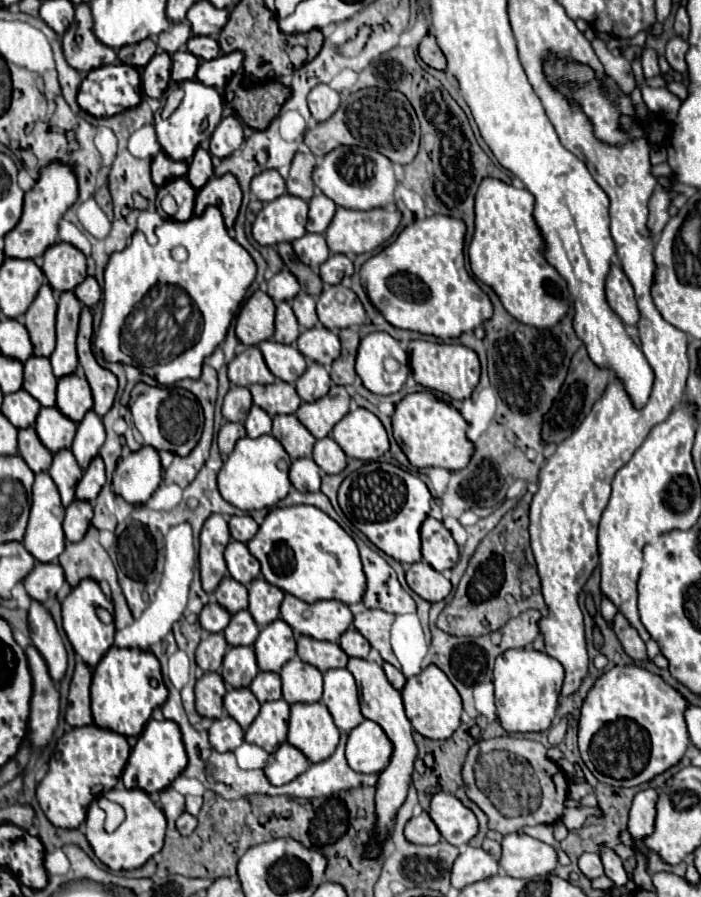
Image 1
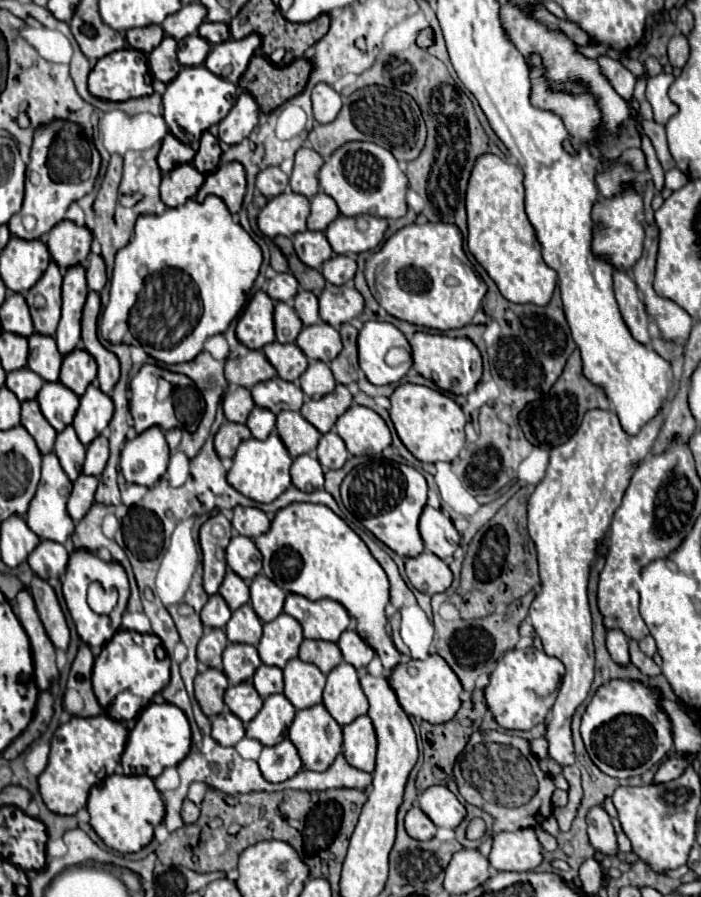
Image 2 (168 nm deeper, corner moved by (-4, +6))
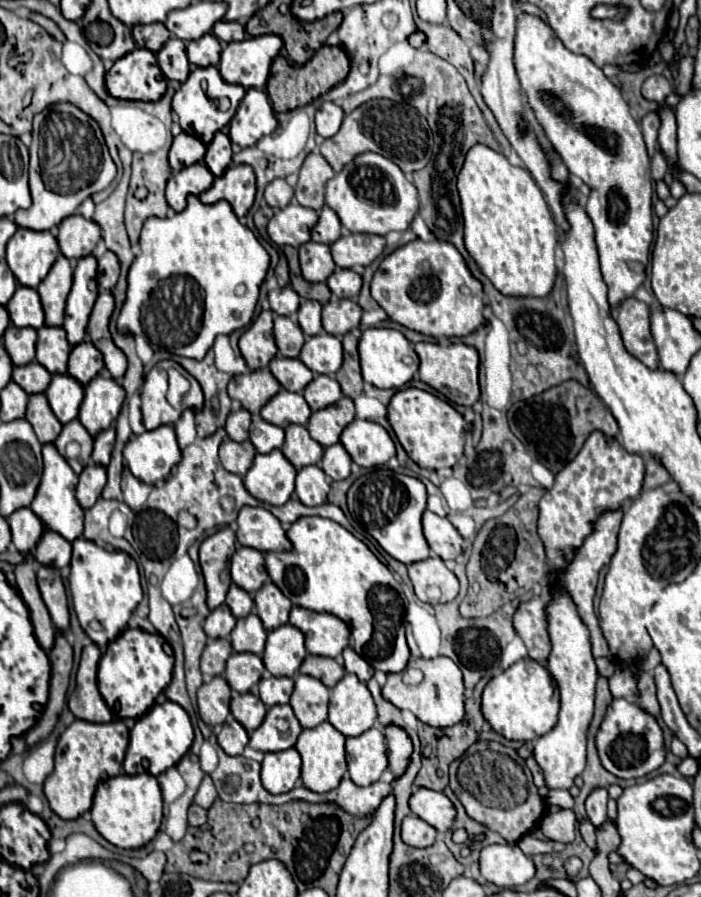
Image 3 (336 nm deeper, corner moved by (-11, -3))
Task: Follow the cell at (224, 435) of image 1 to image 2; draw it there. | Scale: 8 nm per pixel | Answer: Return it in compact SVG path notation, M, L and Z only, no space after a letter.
M224 421L222 427L218 429L216 437L214 437L214 447L220 459L232 457L236 453L236 447L240 445L240 441L250 439L250 429L246 425L240 423L232 423L232 421Z

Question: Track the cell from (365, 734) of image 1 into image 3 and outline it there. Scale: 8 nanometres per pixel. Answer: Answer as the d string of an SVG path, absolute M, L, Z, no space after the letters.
M371 728L361 736L347 738L347 768L351 780L357 786L369 786L381 778L381 772L387 768L387 746L385 736L379 728Z

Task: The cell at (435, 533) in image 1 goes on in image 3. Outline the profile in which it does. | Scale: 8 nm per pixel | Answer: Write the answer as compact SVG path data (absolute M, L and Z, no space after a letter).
M429 510L423 512L423 532L431 550L443 560L455 560L461 554L463 538L455 526Z

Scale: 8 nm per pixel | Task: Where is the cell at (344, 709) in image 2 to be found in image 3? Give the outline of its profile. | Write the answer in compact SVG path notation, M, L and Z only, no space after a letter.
M345 674L331 688L329 722L343 736L359 736L377 724L375 702L363 682Z

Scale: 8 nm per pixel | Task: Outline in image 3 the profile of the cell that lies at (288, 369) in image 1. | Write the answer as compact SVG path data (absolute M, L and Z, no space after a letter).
M277 354L269 368L279 384L289 392L303 392L303 388L313 380L313 372L297 358L285 358Z

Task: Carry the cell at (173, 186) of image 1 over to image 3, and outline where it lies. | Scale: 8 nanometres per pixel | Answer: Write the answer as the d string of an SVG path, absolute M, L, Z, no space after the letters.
M195 162L179 172L173 172L167 180L167 202L175 212L187 206L187 194L199 196L213 184L215 176L205 166L205 162Z

